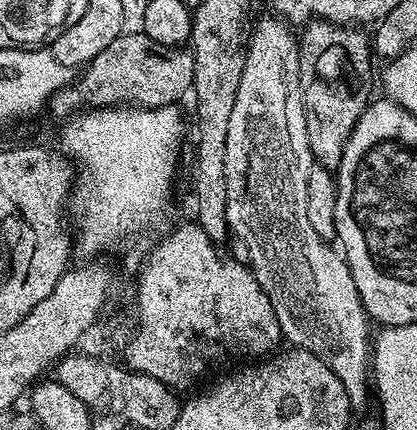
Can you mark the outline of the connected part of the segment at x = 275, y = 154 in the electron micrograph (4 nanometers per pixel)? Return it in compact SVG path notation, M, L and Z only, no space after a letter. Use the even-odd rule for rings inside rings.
M273 18L277 20L261 20L258 19L256 21L255 27L252 29L251 35L247 40L247 51L245 54L245 63L243 64L243 74L239 78L239 86L237 87L237 101L235 102L235 106L231 109L231 118L227 122L227 146L225 147L225 173L227 174L227 214L225 217L227 218L227 222L229 223L229 227L231 229L232 235L235 237L238 236L239 239L245 243L245 248L249 251L249 260L248 263L251 265L251 271L254 276L257 277L257 281L259 282L259 286L266 294L269 296L269 301L271 302L271 306L275 310L275 318L279 318L279 326L281 327L281 335L284 337L286 341L290 340L290 345L296 346L300 351L309 352L315 354L321 360L325 360L329 366L333 369L336 376L339 377L340 381L343 382L343 388L347 390L348 400L352 407L357 408L357 406L363 405L367 400L367 382L371 380L371 332L369 336L369 324L371 325L370 317L367 315L365 307L363 306L363 302L361 301L361 295L359 294L359 290L355 286L355 282L353 281L353 275L351 274L351 270L349 269L349 265L345 263L344 255L339 254L338 249L336 247L330 246L326 241L321 240L316 234L315 230L311 230L311 224L307 222L307 186L309 185L309 170L313 167L315 161L313 155L311 154L311 146L307 142L307 118L305 117L305 103L303 102L303 94L301 93L301 53L299 51L299 40L296 35L292 36L289 31L291 31L290 25L286 23L284 19L281 18Z

